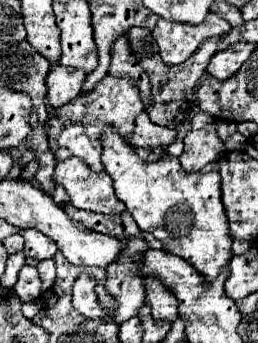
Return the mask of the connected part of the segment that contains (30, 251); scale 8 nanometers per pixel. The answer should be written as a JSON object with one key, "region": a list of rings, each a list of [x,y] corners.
{"region":[[[21,229],[21,235],[25,237],[25,255],[31,259],[51,259],[57,253],[57,245],[41,235],[37,229]]]}

